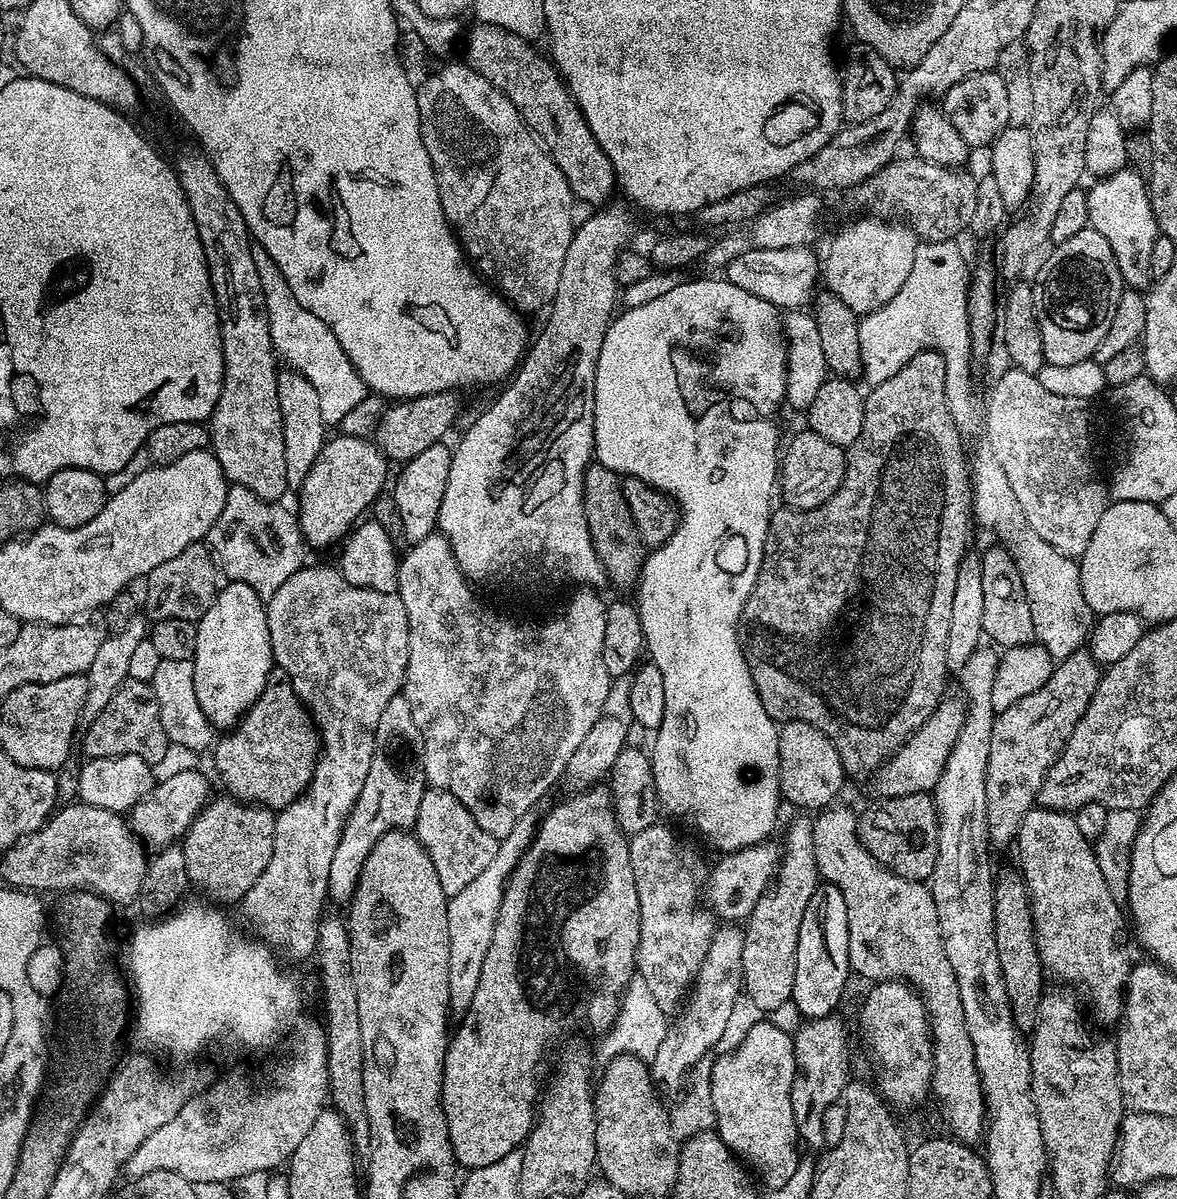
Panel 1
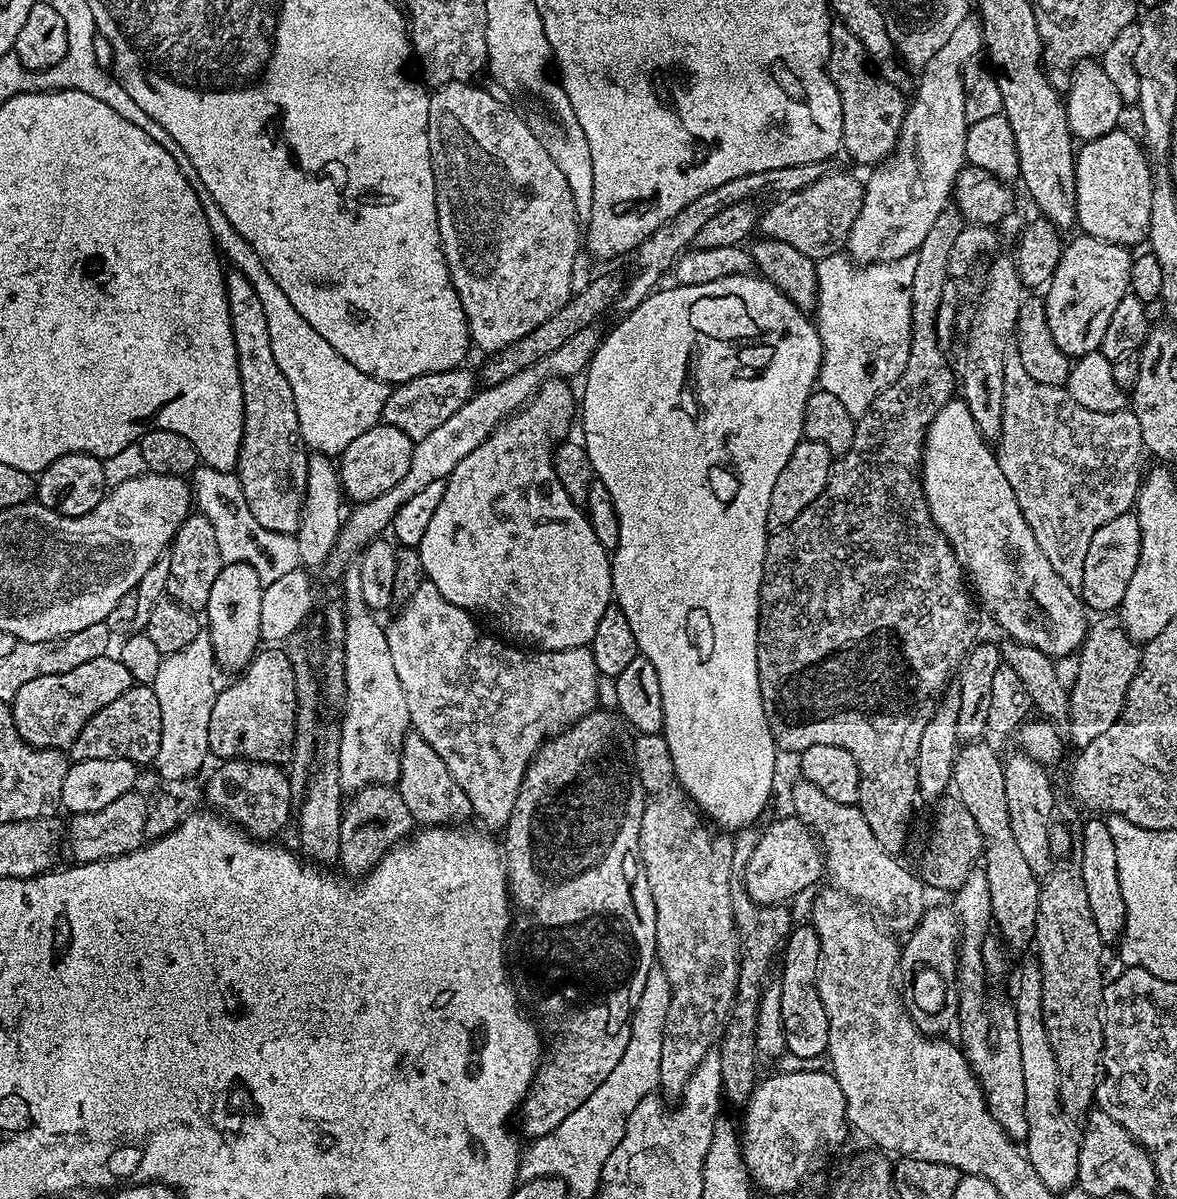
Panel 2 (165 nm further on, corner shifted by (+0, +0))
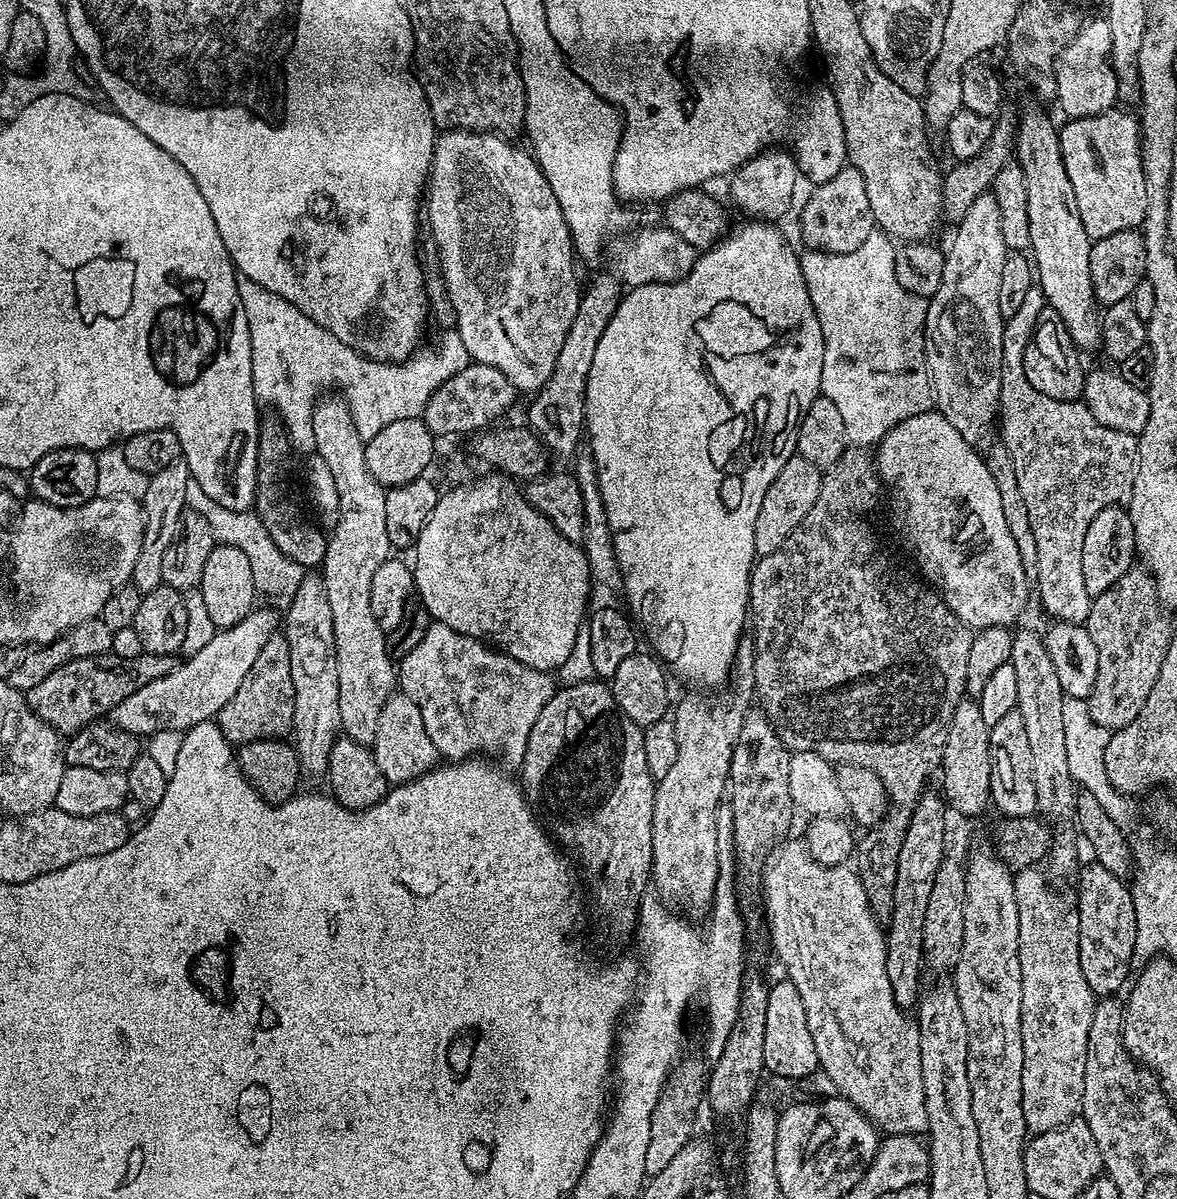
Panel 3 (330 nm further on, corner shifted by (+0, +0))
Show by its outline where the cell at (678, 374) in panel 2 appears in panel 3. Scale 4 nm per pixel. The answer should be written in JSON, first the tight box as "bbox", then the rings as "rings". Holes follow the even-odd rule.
{"bbox":[584,218,824,686],"rings":[[[752,218],[741,228],[733,227],[719,243],[713,245],[708,251],[701,251],[697,255],[694,266],[680,280],[671,280],[669,284],[643,284],[637,288],[628,288],[620,297],[618,310],[614,310],[614,318],[610,318],[610,326],[606,326],[602,338],[598,342],[598,350],[594,350],[594,363],[590,366],[590,374],[586,378],[586,402],[584,403],[584,423],[586,425],[586,444],[592,447],[590,458],[596,463],[596,481],[600,487],[600,497],[606,510],[606,522],[612,535],[612,545],[616,551],[616,567],[619,575],[624,576],[624,592],[628,595],[628,604],[632,607],[631,615],[635,623],[648,635],[651,651],[673,673],[693,680],[693,685],[708,686],[704,684],[723,685],[729,679],[732,671],[732,661],[736,656],[736,647],[740,644],[742,633],[746,628],[746,617],[749,615],[748,587],[752,577],[752,565],[758,559],[754,546],[754,522],[758,522],[758,509],[762,506],[762,498],[766,498],[766,490],[770,490],[770,482],[778,478],[778,470],[786,466],[786,462],[796,455],[796,429],[800,426],[800,418],[805,410],[821,395],[820,383],[822,382],[822,354],[824,353],[824,339],[822,326],[818,326],[818,314],[814,314],[814,302],[810,302],[810,290],[806,290],[806,278],[802,278],[802,266],[797,249],[792,249],[792,244],[776,229],[777,225],[765,222],[759,218]]]}

